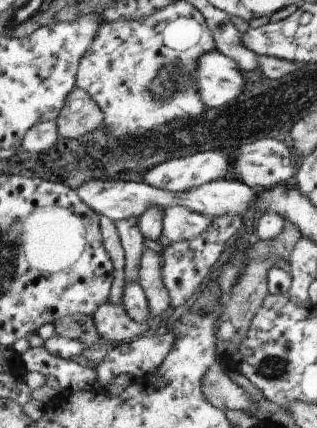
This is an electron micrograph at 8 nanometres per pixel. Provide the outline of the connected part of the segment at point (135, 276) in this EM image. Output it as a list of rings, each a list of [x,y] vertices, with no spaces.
[[[139,217],[128,218],[122,221],[117,221],[116,225],[122,238],[123,246],[126,250],[126,282],[139,280],[140,266],[145,251],[143,244],[143,233],[139,228]]]

